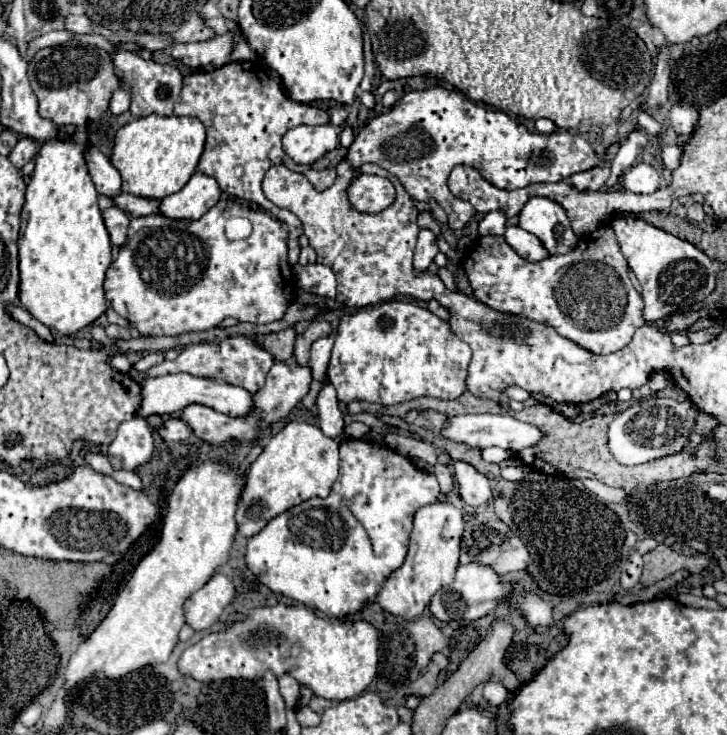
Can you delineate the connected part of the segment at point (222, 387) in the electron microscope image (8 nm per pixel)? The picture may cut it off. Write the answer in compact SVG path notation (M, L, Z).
M172 373L172 375L164 375L164 377L146 379L142 383L142 401L138 407L138 415L142 415L142 417L172 415L172 413L182 411L184 407L188 407L192 403L212 407L212 409L226 413L226 415L232 415L232 417L246 415L248 411L252 411L252 395L248 391L244 391L242 387L236 387L236 385L230 385L224 381L216 381L216 379L194 377L190 373Z

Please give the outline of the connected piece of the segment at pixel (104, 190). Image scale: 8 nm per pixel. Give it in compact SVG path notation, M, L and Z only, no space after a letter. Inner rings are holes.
M88 143L84 151L86 163L88 163L88 173L92 175L92 181L96 185L96 191L110 197L120 193L120 173L112 167L110 159L98 149L98 145Z

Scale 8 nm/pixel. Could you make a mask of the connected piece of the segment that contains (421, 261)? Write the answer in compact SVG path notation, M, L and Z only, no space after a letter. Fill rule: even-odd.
M422 229L420 237L418 237L416 251L414 251L414 271L422 273L422 271L430 269L436 253L438 253L436 235L432 231L428 231L428 229Z

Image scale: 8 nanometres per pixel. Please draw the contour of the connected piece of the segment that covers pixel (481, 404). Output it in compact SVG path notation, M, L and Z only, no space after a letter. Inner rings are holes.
M468 391L464 395L460 395L454 401L440 401L440 399L430 399L428 407L436 409L436 411L444 411L450 415L462 415L462 413L506 413L500 405L486 401L486 399L478 399L474 395L468 395Z

